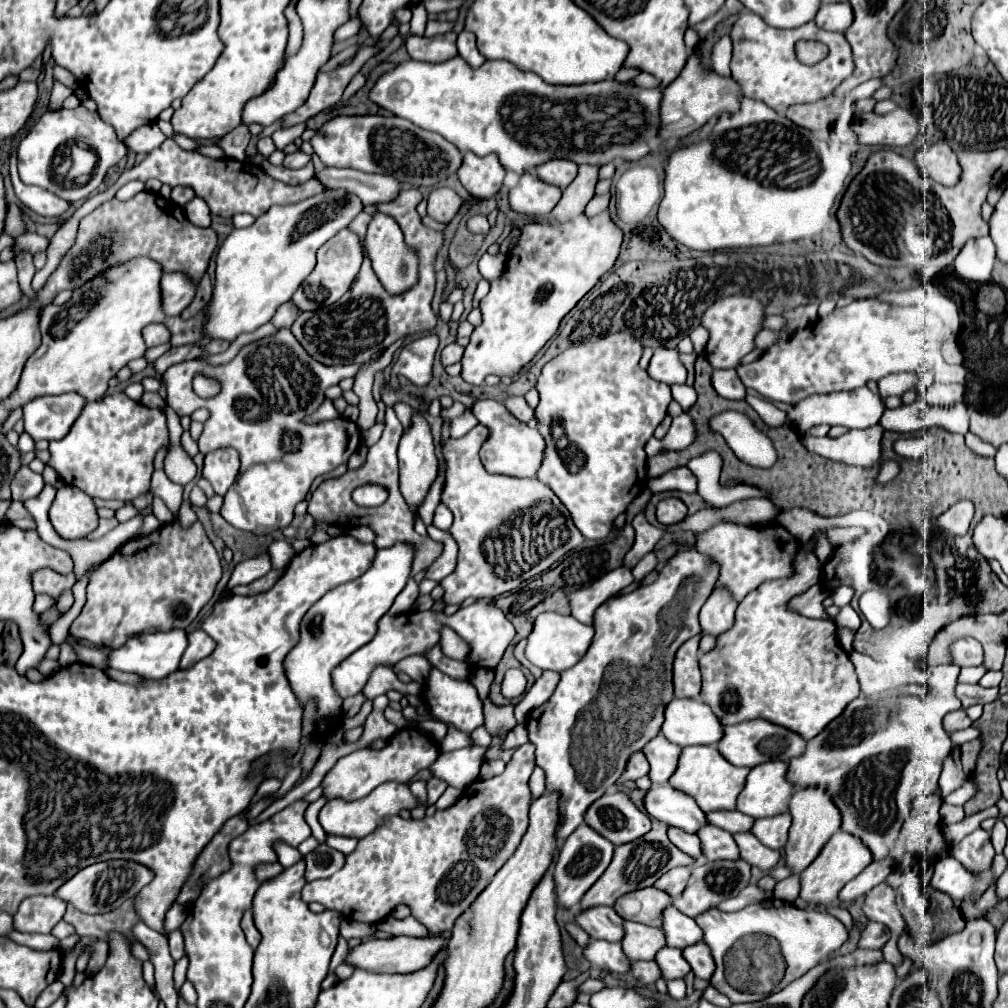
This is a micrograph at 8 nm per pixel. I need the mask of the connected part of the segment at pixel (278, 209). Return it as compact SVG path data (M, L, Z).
M328 190L320 196L312 196L300 204L292 206L272 206L264 216L260 216L252 226L244 230L234 230L216 254L216 282L212 300L204 308L202 336L208 340L226 340L234 342L244 332L254 332L262 324L270 322L278 306L286 304L292 294L298 290L302 280L312 272L316 250L332 238L336 232L346 228L352 218L362 210L362 202L356 196L346 194L344 190Z

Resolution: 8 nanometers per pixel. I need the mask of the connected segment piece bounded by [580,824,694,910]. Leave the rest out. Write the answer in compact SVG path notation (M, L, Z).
M660 824L658 828L652 828L646 836L616 846L614 850L614 858L612 864L608 866L608 872L604 872L604 876L586 892L584 900L580 902L580 910L588 910L594 906L614 906L614 902L628 894L634 892L638 888L646 888L652 886L664 872L668 872L674 866L690 866L694 864L692 858L684 856L684 852L680 852L670 840L668 840L668 824Z

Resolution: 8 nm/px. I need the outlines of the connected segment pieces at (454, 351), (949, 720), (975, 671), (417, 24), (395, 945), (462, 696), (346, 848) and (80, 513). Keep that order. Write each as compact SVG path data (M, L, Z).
M448 344L444 350L442 350L442 364L448 366L448 364L454 364L454 362L460 362L462 360L462 354L464 354L464 348L460 344Z
M956 710L956 712L950 712L946 714L944 718L944 730L946 732L956 732L956 730L964 730L972 726L972 720L964 714L964 710Z
M974 666L974 668L962 668L960 670L960 682L966 684L976 684L988 670L984 666Z
M417 4L411 8L412 19L410 31L413 35L423 36L428 21L428 14L423 4Z
M394 936L394 938L386 938L386 940L366 940L360 946L352 948L346 962L356 966L356 968L364 968L370 972L388 972L388 974L408 974L408 972L416 972L420 968L426 968L444 948L446 940L442 936L426 936L426 938L410 938L410 936Z
M432 666L422 696L430 708L430 716L436 716L436 720L444 724L452 724L462 732L472 732L478 726L484 726L482 702L476 692L472 692L468 680L452 680Z
M332 834L326 836L326 842L328 842L330 846L334 846L336 850L344 852L344 854L350 854L350 852L356 848L356 844L358 844L356 838L342 838L342 836L332 836Z
M62 486L50 508L50 522L66 540L86 538L98 528L96 506L80 488Z

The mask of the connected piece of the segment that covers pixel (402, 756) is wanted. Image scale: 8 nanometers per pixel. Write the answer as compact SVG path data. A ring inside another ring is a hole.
M404 728L396 736L392 736L390 746L386 746L382 750L366 747L339 759L320 784L322 796L326 800L334 800L334 798L358 800L358 798L364 798L366 794L370 794L382 782L388 782L388 780L410 782L416 776L416 772L420 772L422 768L430 768L438 760L440 750L438 752L436 750L438 750L438 746L430 736L422 734L418 728Z

